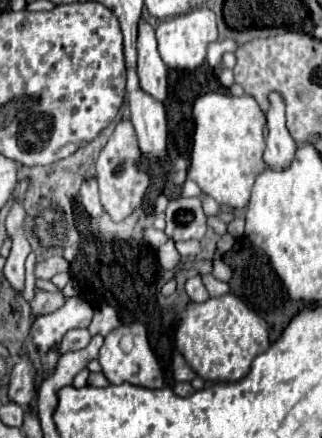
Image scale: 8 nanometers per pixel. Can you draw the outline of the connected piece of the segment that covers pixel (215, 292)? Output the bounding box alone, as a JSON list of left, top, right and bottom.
[202,275,230,297]

